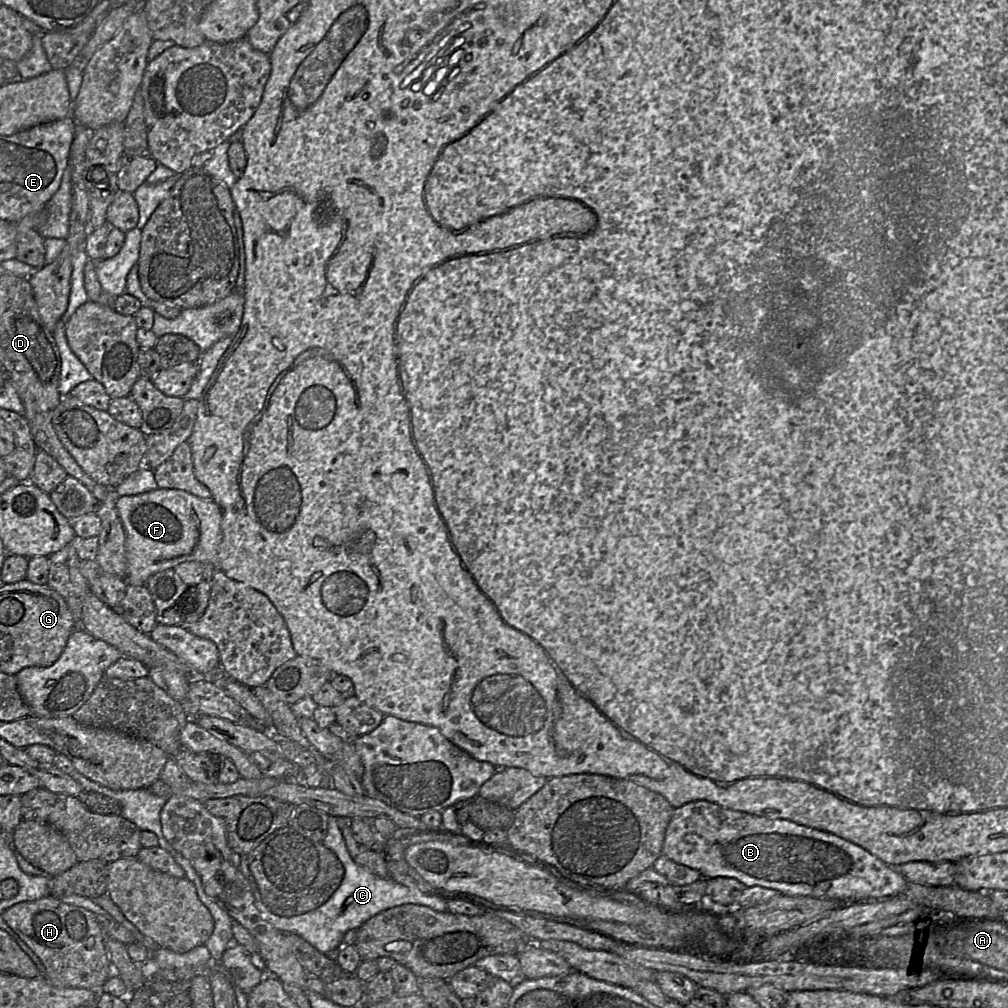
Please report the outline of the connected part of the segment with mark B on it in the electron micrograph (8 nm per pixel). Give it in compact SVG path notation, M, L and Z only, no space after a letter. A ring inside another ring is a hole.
M706 800L674 809L667 826L662 855L695 869L702 878L734 878L746 887L761 886L786 896L828 898L844 903L879 900L902 893L909 881L864 848L831 832L787 819L769 818L724 808Z

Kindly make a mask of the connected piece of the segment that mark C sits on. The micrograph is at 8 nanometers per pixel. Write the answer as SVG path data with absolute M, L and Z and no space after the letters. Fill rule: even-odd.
M329 817L327 834L323 845L335 853L345 868L344 878L333 895L320 907L293 917L282 917L272 913L264 904L258 887L250 872L245 857L240 861L239 870L250 881L255 906L261 917L275 928L285 933L297 934L321 953L326 953L341 945L344 934L350 929L357 929L374 915L403 904L419 904L432 908L438 912L447 911L447 903L454 899L454 895L442 891L425 894L418 889L399 884L390 878L381 878L364 866L357 864L350 856L336 817Z

